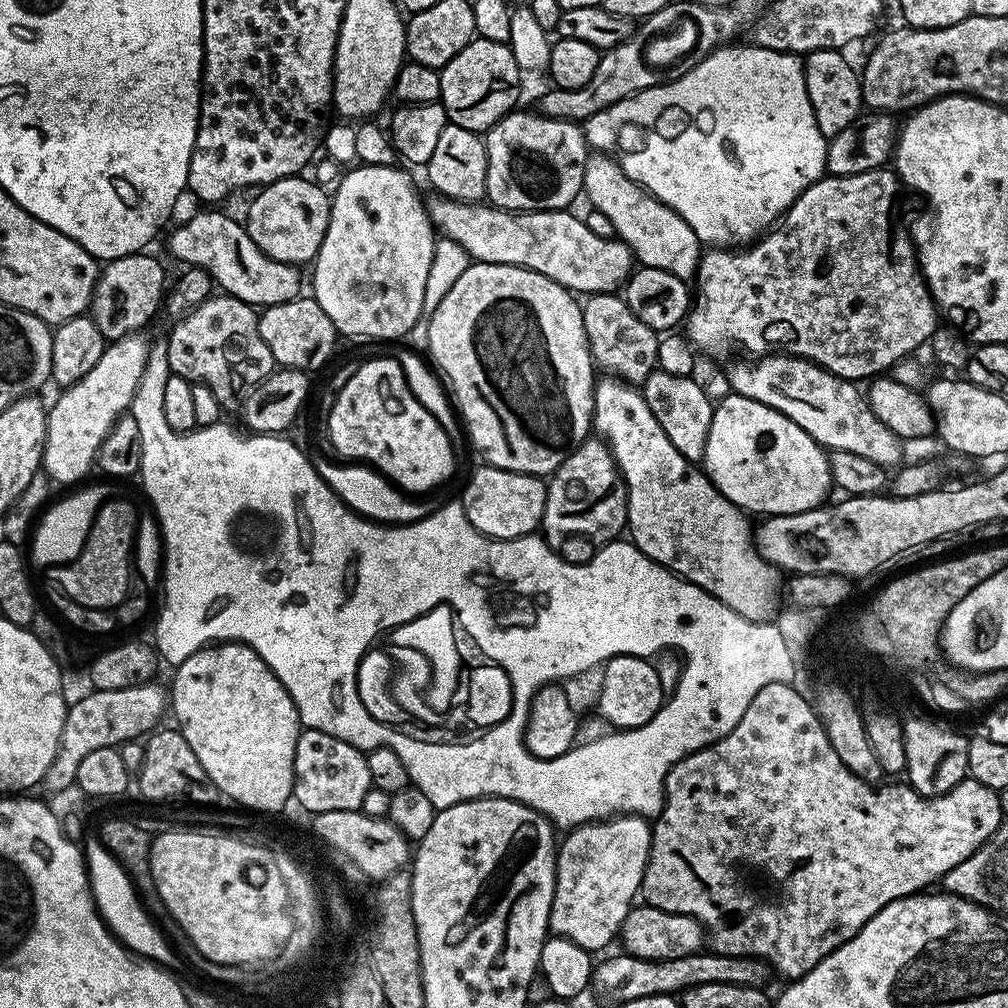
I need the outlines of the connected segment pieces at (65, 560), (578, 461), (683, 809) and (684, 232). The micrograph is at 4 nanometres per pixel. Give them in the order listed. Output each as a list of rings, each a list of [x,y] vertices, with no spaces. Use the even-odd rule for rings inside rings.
[[[87,484],[69,491],[72,492],[69,496],[62,497],[57,504],[49,503],[43,509],[30,536],[30,545],[32,544],[30,560],[33,565],[35,565],[34,563],[41,564],[41,569],[47,570],[53,566],[69,564],[71,560],[78,558],[78,554],[90,534],[90,526],[94,522],[98,510],[114,496],[114,492],[108,484]]]
[[[589,438],[576,447],[547,481],[548,497],[543,527],[556,536],[585,536],[603,546],[617,539],[628,523],[628,486],[620,476],[607,444]]]
[[[782,682],[762,686],[762,690],[754,694],[754,702],[746,706],[742,722],[738,722],[738,726],[734,726],[734,730],[730,730],[726,738],[690,754],[668,772],[664,783],[664,808],[652,824],[652,849],[644,875],[643,903],[649,908],[693,916],[698,923],[704,925],[713,953],[759,957],[767,961],[779,975],[781,972],[785,981],[798,980],[814,970],[814,966],[818,966],[822,958],[854,938],[854,934],[858,934],[858,930],[862,930],[862,926],[866,926],[866,922],[870,922],[870,918],[874,918],[878,910],[890,906],[890,902],[895,900],[931,889],[935,880],[936,883],[943,881],[947,872],[954,870],[958,862],[966,862],[970,854],[974,854],[998,831],[1006,816],[1000,809],[999,791],[990,786],[982,786],[982,782],[971,778],[965,778],[958,786],[954,786],[954,790],[941,796],[918,794],[907,782],[886,784],[875,788],[846,770],[846,766],[842,766],[842,758],[834,754],[834,746],[830,746],[830,738],[820,717],[816,715],[815,707],[810,703],[809,697],[807,700],[796,686]]]
[[[592,154],[588,157],[584,175],[583,195],[588,196],[591,207],[606,214],[614,226],[616,236],[630,246],[633,257],[645,268],[657,268],[674,274],[685,282],[695,277],[702,245],[694,230],[670,206],[666,206],[654,194],[650,194],[638,182],[634,182],[620,169],[620,163],[608,154]]]

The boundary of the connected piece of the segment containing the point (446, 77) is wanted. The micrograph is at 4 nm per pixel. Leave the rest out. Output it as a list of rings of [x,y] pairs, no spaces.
[[[479,38],[471,40],[446,66],[439,69],[442,94],[439,103],[444,105],[449,121],[471,132],[487,133],[499,120],[517,107],[520,100],[522,73],[514,54],[507,44]]]

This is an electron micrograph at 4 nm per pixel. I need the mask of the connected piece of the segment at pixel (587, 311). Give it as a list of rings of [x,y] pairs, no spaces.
[[[598,292],[583,301],[586,338],[597,369],[607,370],[633,386],[642,386],[650,374],[657,371],[658,342],[660,336],[624,301],[623,295],[614,292]]]

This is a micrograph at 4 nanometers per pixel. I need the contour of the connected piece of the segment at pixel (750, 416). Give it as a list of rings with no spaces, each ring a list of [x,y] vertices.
[[[735,394],[727,395],[728,396],[722,397],[721,400],[718,400],[718,403],[713,407],[712,417],[710,418],[710,434],[706,434],[706,450],[704,451],[702,470],[708,475],[713,486],[716,487],[727,500],[734,502],[734,506],[738,506],[741,510],[749,514],[761,512],[759,515],[764,518],[769,516],[802,514],[806,510],[814,510],[815,508],[821,507],[821,505],[831,497],[828,495],[834,492],[828,452],[820,447],[818,441],[814,438],[810,438],[810,434],[806,434],[806,430],[802,430],[802,426],[798,426],[798,422],[790,422],[790,418],[786,418],[778,410],[774,410],[762,402],[754,402],[754,398],[746,398],[745,396],[737,396]]]

